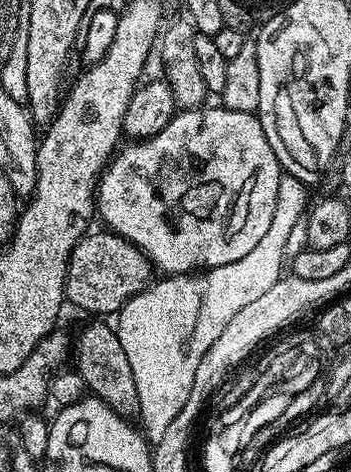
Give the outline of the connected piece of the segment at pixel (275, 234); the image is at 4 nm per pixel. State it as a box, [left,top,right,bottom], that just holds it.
[116,172,311,442]

